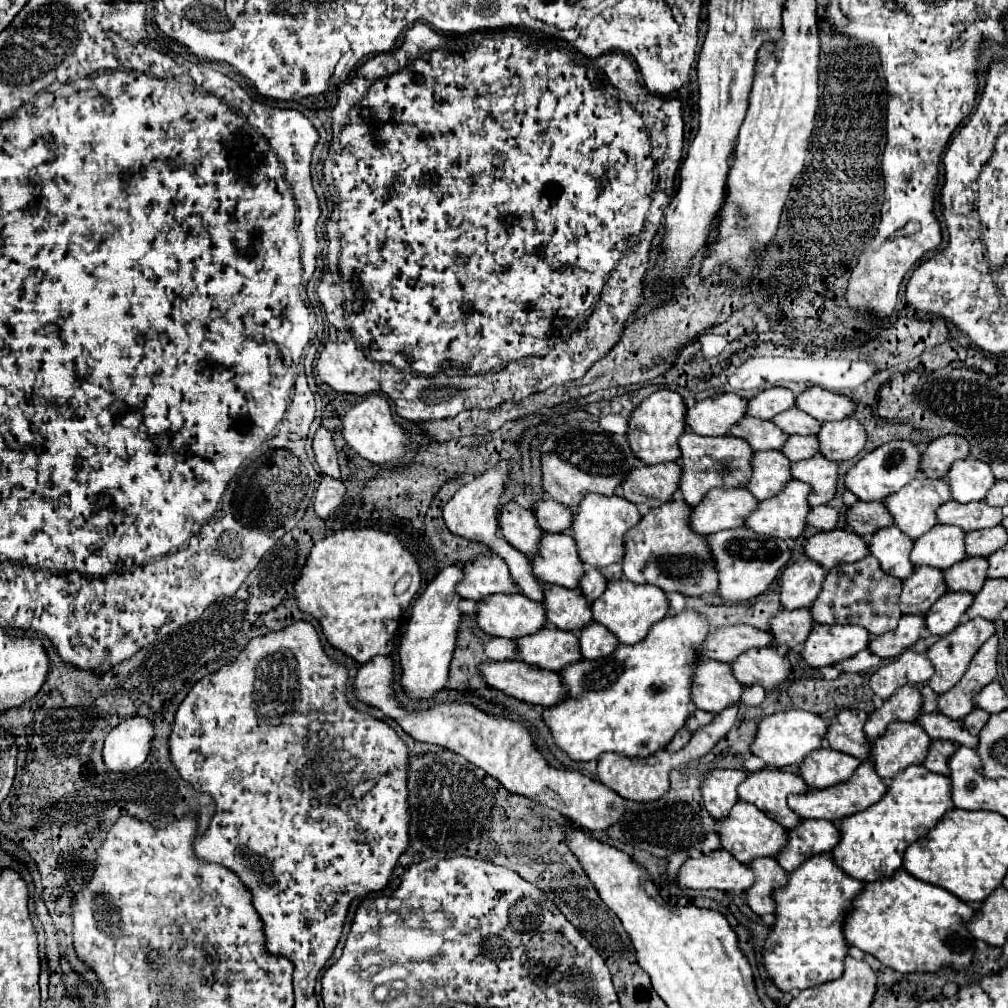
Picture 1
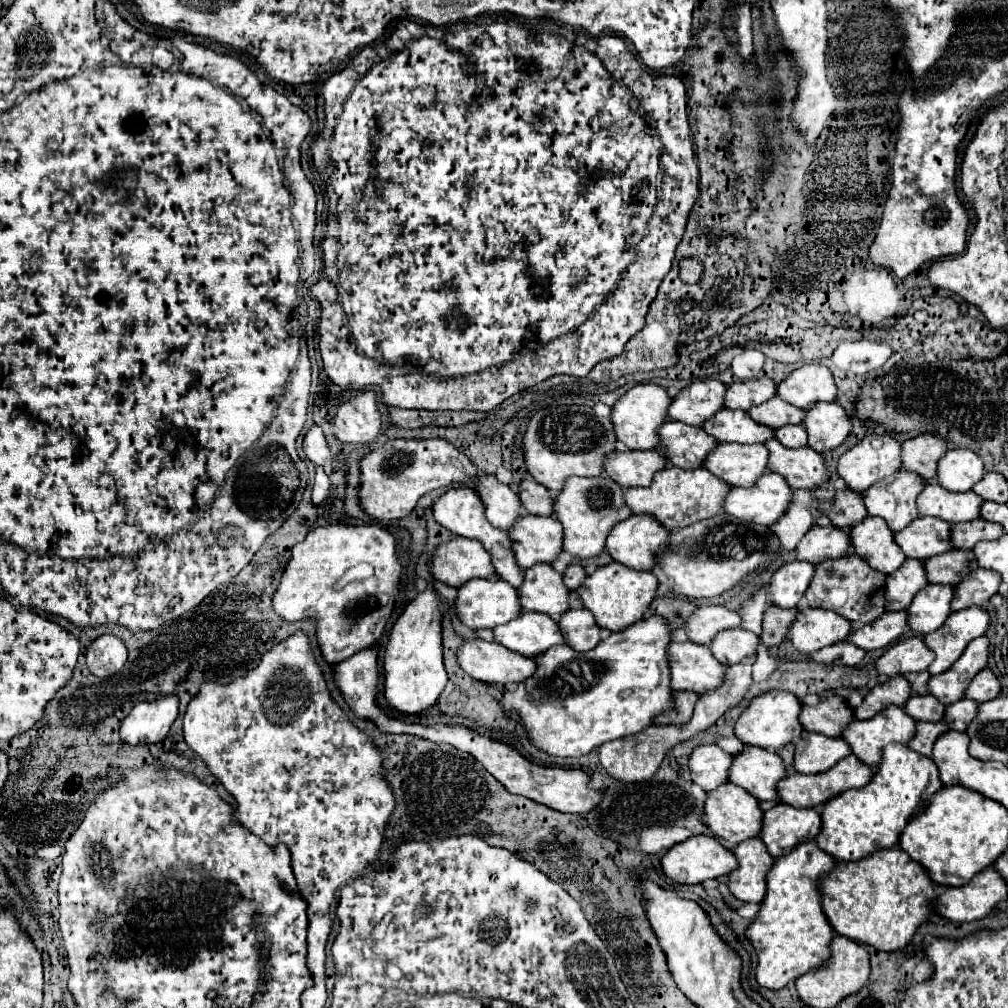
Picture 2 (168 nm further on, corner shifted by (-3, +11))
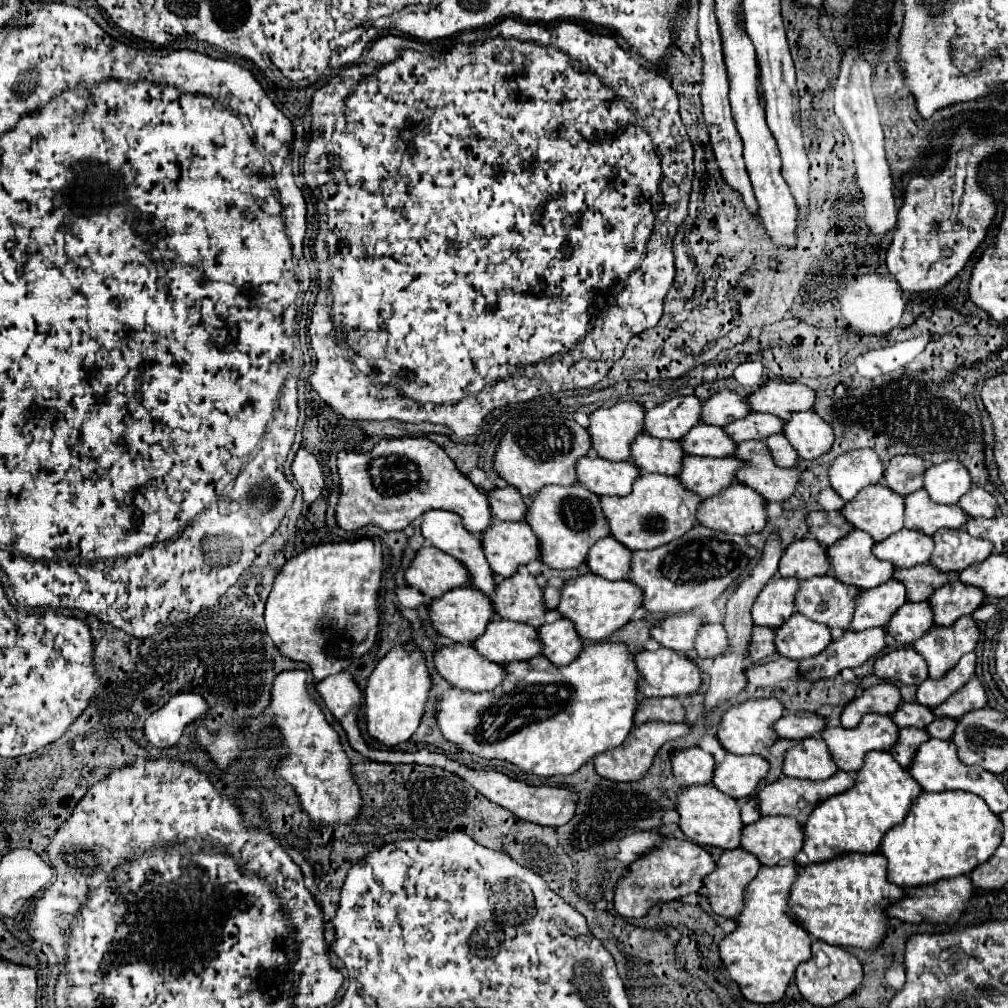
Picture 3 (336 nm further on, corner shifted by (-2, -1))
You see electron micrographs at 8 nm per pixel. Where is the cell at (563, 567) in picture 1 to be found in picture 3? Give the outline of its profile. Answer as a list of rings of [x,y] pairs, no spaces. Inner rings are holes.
[[[494,520],[488,534],[482,534],[482,546],[494,574],[510,578],[518,566],[526,566],[542,556],[542,542],[536,538],[528,522],[500,522]]]

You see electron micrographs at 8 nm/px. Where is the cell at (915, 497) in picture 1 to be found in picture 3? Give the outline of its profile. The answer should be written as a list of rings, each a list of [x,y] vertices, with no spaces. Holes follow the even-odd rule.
[[[884,484],[866,486],[852,502],[844,504],[840,512],[854,528],[868,532],[876,542],[904,528],[904,496]]]

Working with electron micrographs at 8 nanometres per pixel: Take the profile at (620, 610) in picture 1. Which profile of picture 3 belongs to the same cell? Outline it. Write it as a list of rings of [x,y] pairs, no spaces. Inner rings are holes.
[[[596,574],[578,576],[574,580],[568,580],[562,588],[562,600],[558,604],[558,610],[564,618],[572,620],[578,634],[582,638],[602,642],[610,638],[616,630],[620,630],[624,624],[630,622],[632,614],[642,606],[642,590],[632,584],[630,580],[604,580]]]

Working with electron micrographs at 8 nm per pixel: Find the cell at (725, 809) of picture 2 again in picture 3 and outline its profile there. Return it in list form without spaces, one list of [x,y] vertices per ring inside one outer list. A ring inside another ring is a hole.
[[[690,786],[680,794],[678,802],[678,814],[680,814],[680,828],[682,832],[696,844],[702,846],[716,846],[722,850],[740,848],[742,840],[742,818],[740,818],[740,806],[736,800],[726,796],[724,792],[716,790],[716,786]]]

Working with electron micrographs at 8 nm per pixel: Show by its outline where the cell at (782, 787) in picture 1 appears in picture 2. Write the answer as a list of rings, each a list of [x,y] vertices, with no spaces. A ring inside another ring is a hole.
[[[745,746],[741,754],[733,756],[733,766],[729,768],[729,782],[745,788],[757,800],[775,800],[775,784],[783,776],[781,756],[759,746]]]

